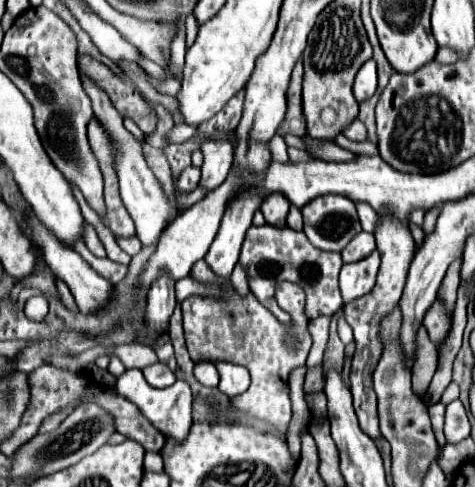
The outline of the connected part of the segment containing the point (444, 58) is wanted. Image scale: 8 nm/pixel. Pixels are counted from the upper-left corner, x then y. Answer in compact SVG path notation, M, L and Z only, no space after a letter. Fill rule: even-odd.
M440 47L435 59L442 64L454 64L458 61L458 54L448 47Z

